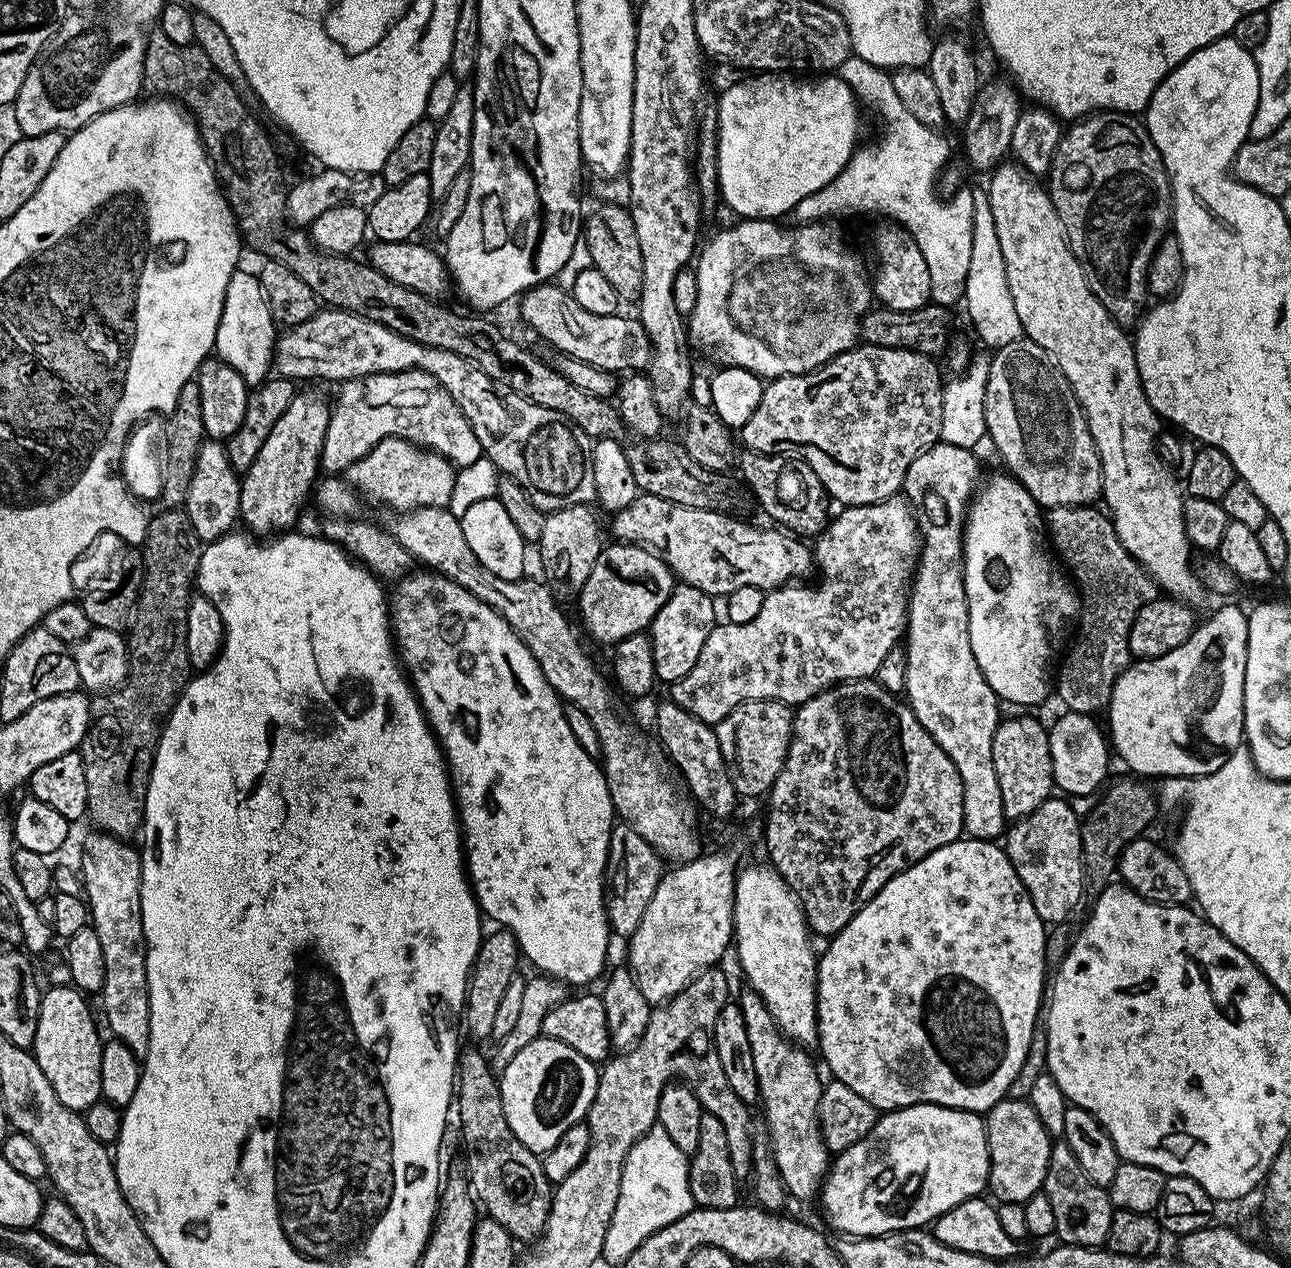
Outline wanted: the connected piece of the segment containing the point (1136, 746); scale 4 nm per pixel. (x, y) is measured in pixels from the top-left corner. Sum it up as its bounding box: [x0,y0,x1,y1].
[1106,602,1248,778]

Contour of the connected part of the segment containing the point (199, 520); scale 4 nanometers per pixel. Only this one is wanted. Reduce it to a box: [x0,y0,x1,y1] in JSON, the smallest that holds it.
[182,439,241,542]

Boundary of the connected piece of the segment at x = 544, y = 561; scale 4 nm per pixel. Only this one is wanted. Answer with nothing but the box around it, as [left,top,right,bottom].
[538,504,602,590]

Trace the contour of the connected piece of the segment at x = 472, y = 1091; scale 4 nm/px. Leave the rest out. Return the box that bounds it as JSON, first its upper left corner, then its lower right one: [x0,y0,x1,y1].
[454,1048,553,1241]

